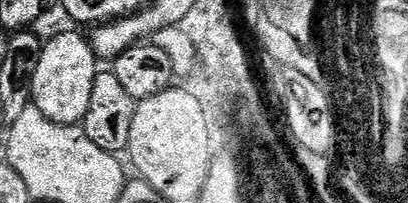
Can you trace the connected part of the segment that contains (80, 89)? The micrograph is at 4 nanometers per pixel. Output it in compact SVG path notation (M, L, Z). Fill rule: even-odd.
M65 31L46 42L41 49L39 65L32 82L32 106L56 123L68 127L84 124L87 105L91 101L91 85L99 70L99 60L93 51L92 42L77 31Z

